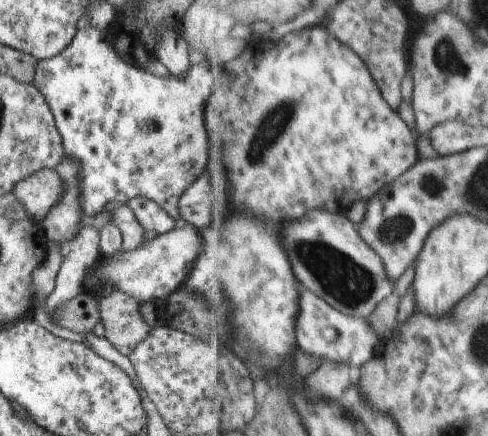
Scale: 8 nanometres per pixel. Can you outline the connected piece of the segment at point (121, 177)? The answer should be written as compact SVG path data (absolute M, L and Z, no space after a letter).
M87 26L77 30L72 42L60 54L39 61L33 84L42 93L55 118L55 125L69 157L81 162L79 191L83 214L96 216L109 202L126 204L135 196L157 202L176 222L181 223L180 197L206 170L210 142L205 129L204 108L218 83L222 90L224 68L214 68L206 60L193 60L186 78L158 78L124 62L110 44L112 37Z

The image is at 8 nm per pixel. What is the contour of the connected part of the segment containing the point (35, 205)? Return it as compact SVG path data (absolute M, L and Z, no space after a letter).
M42 169L30 177L19 180L13 194L24 205L30 219L43 221L49 208L57 203L65 185L54 169Z

